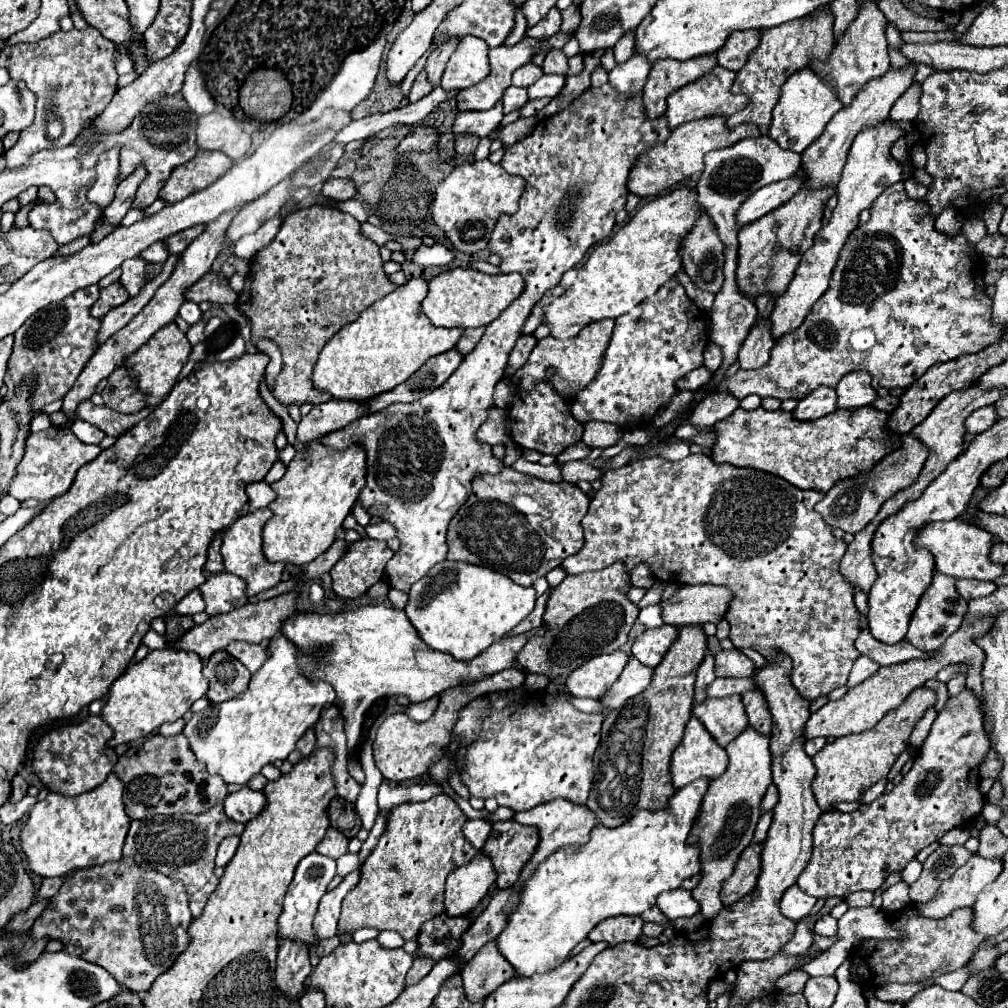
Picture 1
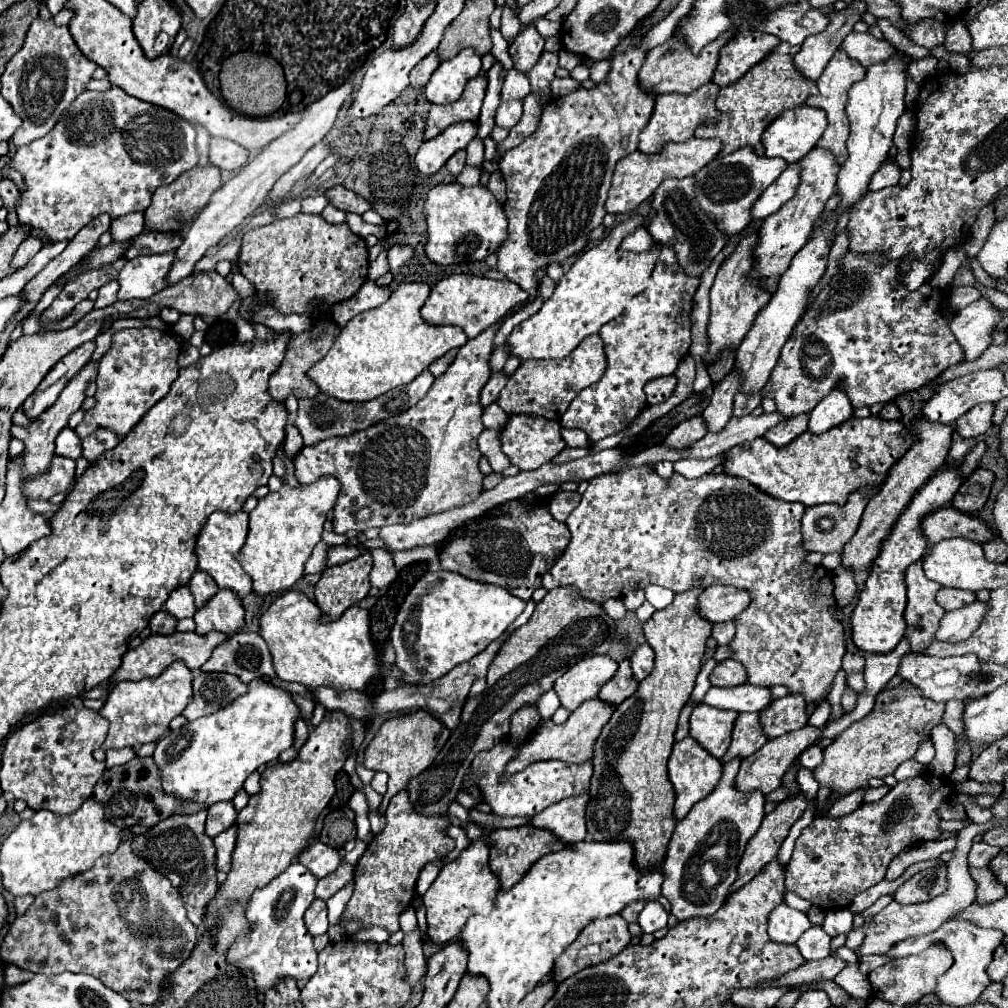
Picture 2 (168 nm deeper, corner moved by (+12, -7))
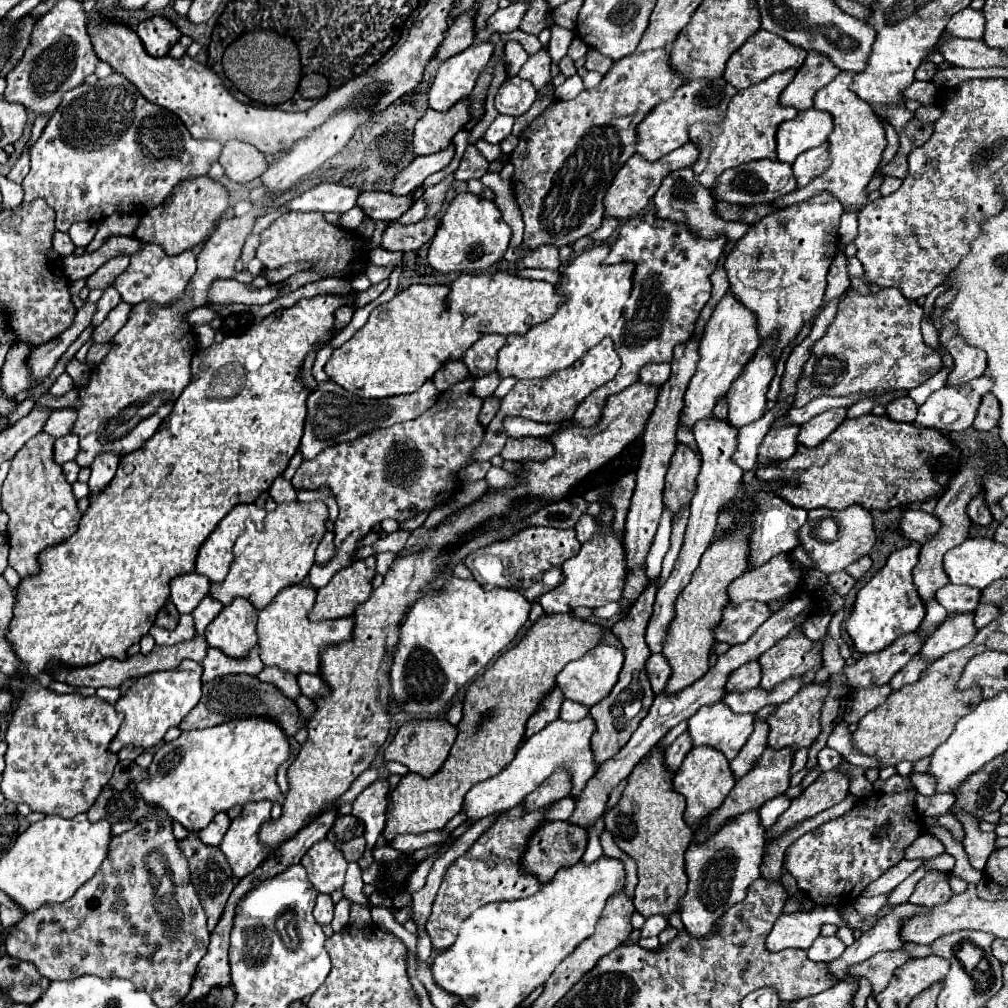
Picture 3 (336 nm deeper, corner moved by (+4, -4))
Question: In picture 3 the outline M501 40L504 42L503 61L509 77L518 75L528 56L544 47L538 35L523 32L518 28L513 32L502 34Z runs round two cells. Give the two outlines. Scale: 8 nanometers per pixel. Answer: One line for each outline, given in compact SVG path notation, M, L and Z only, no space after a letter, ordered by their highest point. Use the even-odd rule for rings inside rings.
M514 30L513 32L506 33L501 35L501 40L503 42L508 42L509 40L515 40L516 42L519 42L521 46L523 46L523 49L526 50L526 52L531 56L531 54L534 54L537 52L537 50L540 50L544 46L541 44L541 41L539 41L538 35L530 34L527 32L523 32L522 30Z
M515 40L504 42L504 52L503 61L505 67L507 67L508 76L518 75L519 69L521 69L527 61L529 54L523 49L523 46Z

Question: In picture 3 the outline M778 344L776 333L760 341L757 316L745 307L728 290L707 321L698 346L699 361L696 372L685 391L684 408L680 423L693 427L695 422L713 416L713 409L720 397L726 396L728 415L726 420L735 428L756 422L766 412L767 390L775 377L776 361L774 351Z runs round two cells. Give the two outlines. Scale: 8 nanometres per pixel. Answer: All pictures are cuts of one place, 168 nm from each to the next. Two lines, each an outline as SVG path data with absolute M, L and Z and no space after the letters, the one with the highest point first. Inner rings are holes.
M728 290L707 321L703 336L698 346L699 361L696 372L685 391L684 408L680 423L693 427L695 422L713 416L713 409L720 397L727 395L732 382L741 375L743 365L753 357L755 349L760 346L757 316L754 311L745 307Z
M776 333L770 334L766 340L762 340L759 348L755 349L753 357L743 365L743 371L738 379L732 382L731 387L727 391L728 415L726 420L735 428L742 428L745 425L756 422L763 417L766 412L766 405L768 400L766 398L767 390L770 388L771 381L775 377L776 361L774 351L778 344L778 337Z

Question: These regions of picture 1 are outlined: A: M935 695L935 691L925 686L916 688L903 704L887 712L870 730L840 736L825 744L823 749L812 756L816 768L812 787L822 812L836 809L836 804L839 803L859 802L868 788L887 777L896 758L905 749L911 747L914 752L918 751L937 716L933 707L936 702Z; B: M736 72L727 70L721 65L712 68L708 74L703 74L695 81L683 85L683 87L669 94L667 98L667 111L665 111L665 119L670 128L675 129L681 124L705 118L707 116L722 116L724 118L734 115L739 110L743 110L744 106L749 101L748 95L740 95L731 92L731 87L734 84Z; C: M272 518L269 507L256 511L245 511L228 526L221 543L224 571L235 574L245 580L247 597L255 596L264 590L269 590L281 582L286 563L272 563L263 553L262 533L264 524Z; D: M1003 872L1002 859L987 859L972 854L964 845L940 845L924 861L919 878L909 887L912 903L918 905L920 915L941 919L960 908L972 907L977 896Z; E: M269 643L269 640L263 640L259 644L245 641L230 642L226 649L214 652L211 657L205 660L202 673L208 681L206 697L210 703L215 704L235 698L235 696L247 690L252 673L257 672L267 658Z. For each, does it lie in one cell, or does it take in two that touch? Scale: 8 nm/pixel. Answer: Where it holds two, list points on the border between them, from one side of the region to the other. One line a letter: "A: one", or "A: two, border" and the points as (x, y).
A: two, border (932, 707), (930, 706), (914, 723), (908, 737), (908, 744), (910, 746)
B: one
C: one
D: two, border (972, 854), (938, 888), (932, 898), (917, 904)
E: two, border (226, 648), (232, 656), (252, 672)

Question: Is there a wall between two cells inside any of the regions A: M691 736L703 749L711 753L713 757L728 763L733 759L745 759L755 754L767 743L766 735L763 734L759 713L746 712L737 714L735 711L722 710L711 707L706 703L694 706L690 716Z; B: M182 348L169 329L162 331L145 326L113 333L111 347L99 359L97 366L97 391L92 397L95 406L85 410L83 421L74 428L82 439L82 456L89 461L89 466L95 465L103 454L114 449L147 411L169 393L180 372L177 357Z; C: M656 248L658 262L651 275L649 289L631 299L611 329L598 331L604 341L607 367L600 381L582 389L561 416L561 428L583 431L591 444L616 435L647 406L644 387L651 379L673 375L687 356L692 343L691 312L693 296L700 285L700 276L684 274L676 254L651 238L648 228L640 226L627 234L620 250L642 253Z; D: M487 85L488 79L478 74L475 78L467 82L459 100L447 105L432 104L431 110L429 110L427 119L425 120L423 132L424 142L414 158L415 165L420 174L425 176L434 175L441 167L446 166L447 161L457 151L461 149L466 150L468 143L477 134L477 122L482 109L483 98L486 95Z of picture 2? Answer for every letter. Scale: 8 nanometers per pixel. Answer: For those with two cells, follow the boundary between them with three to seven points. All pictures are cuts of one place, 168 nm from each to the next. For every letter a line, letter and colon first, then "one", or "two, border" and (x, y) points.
A: two, border (738, 714), (733, 723), (730, 743), (720, 759)
B: two, border (121, 438), (107, 428), (98, 428), (82, 439)
C: one
D: two, border (476, 123), (474, 121), (454, 122), (433, 138), (424, 142)

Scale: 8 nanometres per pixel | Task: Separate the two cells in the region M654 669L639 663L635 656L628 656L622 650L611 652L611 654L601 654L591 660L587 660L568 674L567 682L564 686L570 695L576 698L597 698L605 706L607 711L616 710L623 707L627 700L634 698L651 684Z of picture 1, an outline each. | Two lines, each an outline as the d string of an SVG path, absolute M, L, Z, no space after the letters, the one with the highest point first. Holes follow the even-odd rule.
M622 650L595 656L568 674L564 686L576 698L600 699L619 679L629 657Z
M631 655L623 673L609 692L601 696L600 702L605 706L607 711L616 710L623 707L627 700L634 698L640 692L651 684L654 669L639 663L635 656Z

